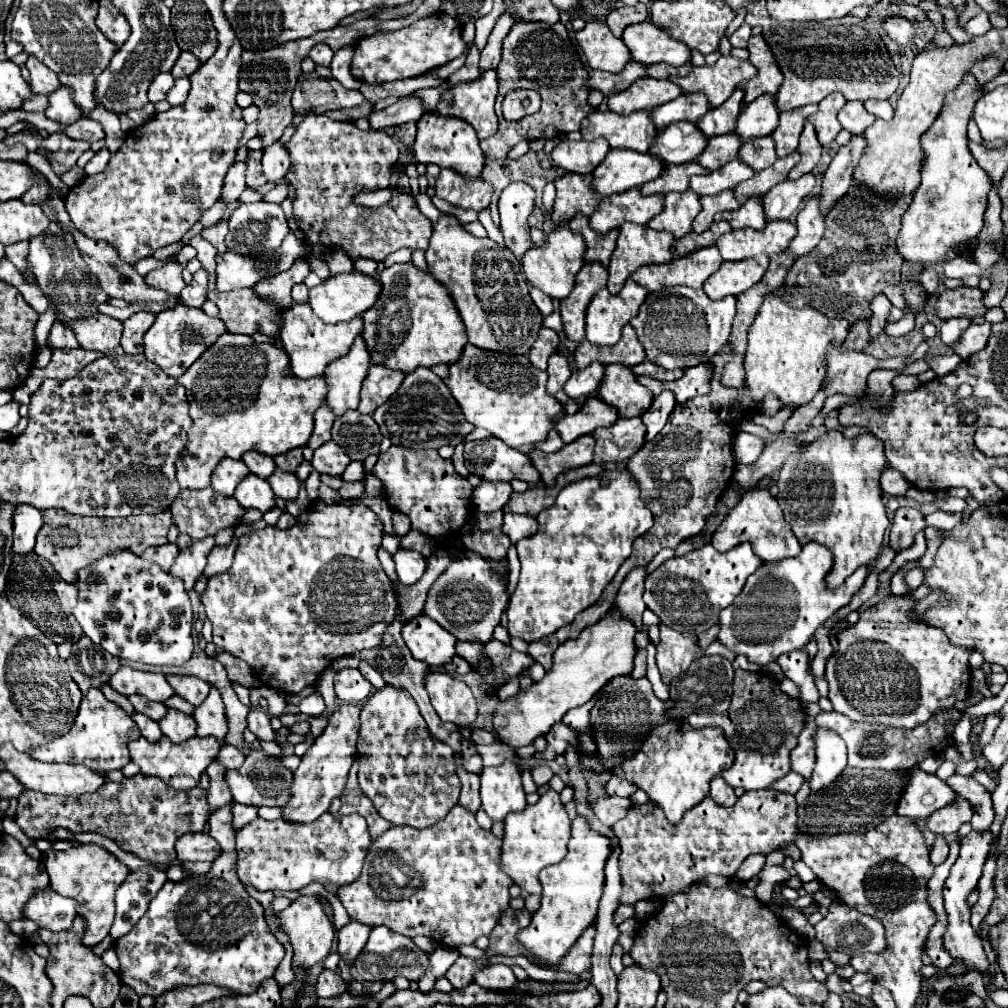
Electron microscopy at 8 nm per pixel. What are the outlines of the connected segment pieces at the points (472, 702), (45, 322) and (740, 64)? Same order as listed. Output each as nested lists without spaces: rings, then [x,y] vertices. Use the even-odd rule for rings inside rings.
[[[428,671],[424,675],[424,687],[442,721],[452,721],[458,727],[470,727],[476,721],[476,699],[460,679],[448,673]]]
[[[50,305],[50,307],[40,315],[40,319],[38,319],[35,326],[35,335],[38,335],[40,347],[47,345],[46,339],[52,327],[52,323],[54,323],[54,319],[56,319],[56,317],[52,317],[52,305]]]
[[[720,57],[714,65],[702,65],[702,67],[690,67],[690,73],[686,77],[670,77],[674,83],[678,83],[684,93],[704,91],[712,107],[722,105],[732,91],[738,87],[740,81],[752,79],[756,75],[756,67],[750,61],[740,61],[736,57]]]

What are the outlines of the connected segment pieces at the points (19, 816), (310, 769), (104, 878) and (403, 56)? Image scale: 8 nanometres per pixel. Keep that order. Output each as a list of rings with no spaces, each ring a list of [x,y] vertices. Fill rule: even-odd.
[[[134,775],[122,783],[106,781],[96,793],[84,797],[58,797],[36,791],[24,791],[18,799],[16,819],[18,827],[30,839],[48,839],[58,827],[70,833],[100,833],[118,843],[120,849],[152,863],[166,863],[176,859],[174,843],[192,829],[204,829],[208,821],[206,791],[200,787],[178,791],[168,789],[164,781],[148,775]]]
[[[342,705],[330,715],[328,727],[310,745],[310,749],[306,751],[306,755],[300,761],[300,767],[294,771],[294,781],[292,781],[292,789],[290,789],[290,801],[282,807],[282,819],[284,821],[288,821],[288,823],[312,823],[322,813],[328,811],[332,799],[342,795],[346,779],[348,779],[348,769],[354,763],[354,759],[356,759],[356,739],[358,739],[358,727],[360,727],[358,717],[360,717],[360,705]]]
[[[82,843],[80,847],[64,849],[64,851],[46,851],[44,853],[44,863],[46,871],[50,875],[50,885],[56,893],[62,897],[72,897],[80,901],[80,913],[86,921],[86,931],[84,931],[84,945],[94,947],[98,945],[110,931],[112,921],[114,921],[114,893],[130,873],[130,869],[120,863],[112,853],[98,845],[88,845]]]
[[[436,13],[398,31],[362,37],[360,41],[356,41],[354,51],[356,53],[354,53],[350,73],[360,81],[364,79],[368,83],[384,83],[384,81],[396,81],[406,77],[418,77],[450,63],[452,59],[464,53],[462,27],[460,23],[456,23],[456,19],[444,13]]]

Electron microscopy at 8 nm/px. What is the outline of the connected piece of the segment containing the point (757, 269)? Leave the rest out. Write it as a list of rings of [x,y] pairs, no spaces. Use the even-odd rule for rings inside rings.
[[[748,257],[744,261],[724,261],[720,269],[704,283],[704,291],[712,301],[728,295],[740,295],[756,285],[768,269],[768,257]]]

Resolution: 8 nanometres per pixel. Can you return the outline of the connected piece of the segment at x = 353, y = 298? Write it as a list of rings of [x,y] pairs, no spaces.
[[[342,273],[342,275],[334,275],[324,279],[318,287],[310,289],[310,305],[312,311],[324,319],[326,323],[340,323],[340,321],[350,321],[352,317],[368,311],[378,295],[380,295],[380,281],[376,277],[364,275],[364,273]]]

